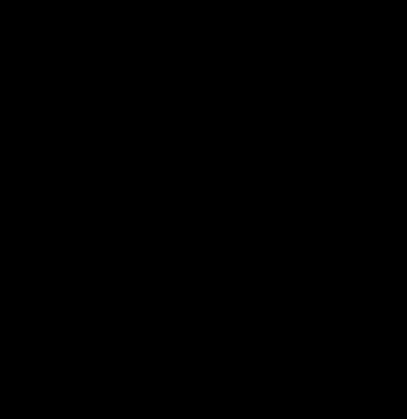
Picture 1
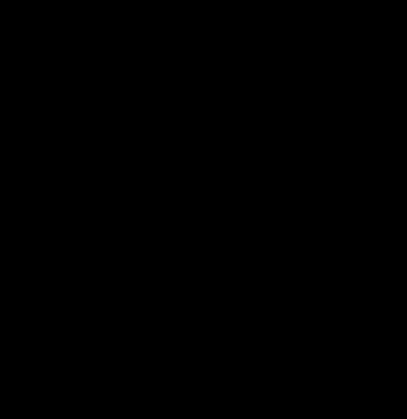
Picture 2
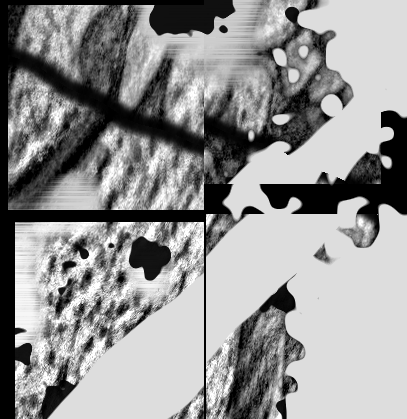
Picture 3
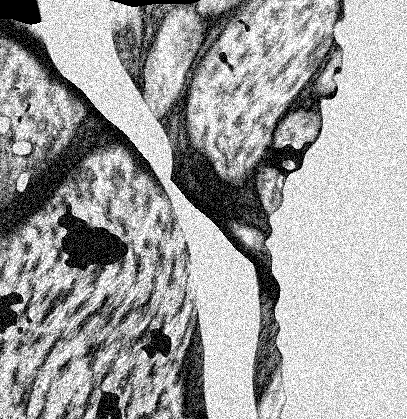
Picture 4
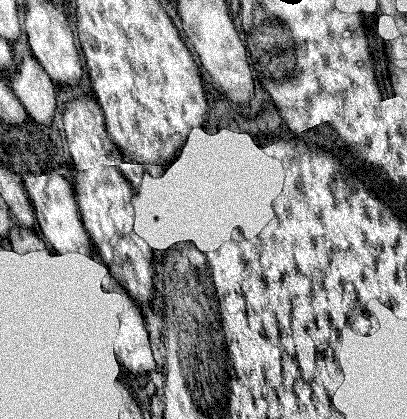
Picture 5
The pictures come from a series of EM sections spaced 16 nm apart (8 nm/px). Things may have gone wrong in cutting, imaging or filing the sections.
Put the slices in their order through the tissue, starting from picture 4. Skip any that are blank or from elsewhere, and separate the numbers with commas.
4, 3, 5

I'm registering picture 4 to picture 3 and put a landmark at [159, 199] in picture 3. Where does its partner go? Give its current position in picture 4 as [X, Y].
[156, 206]

